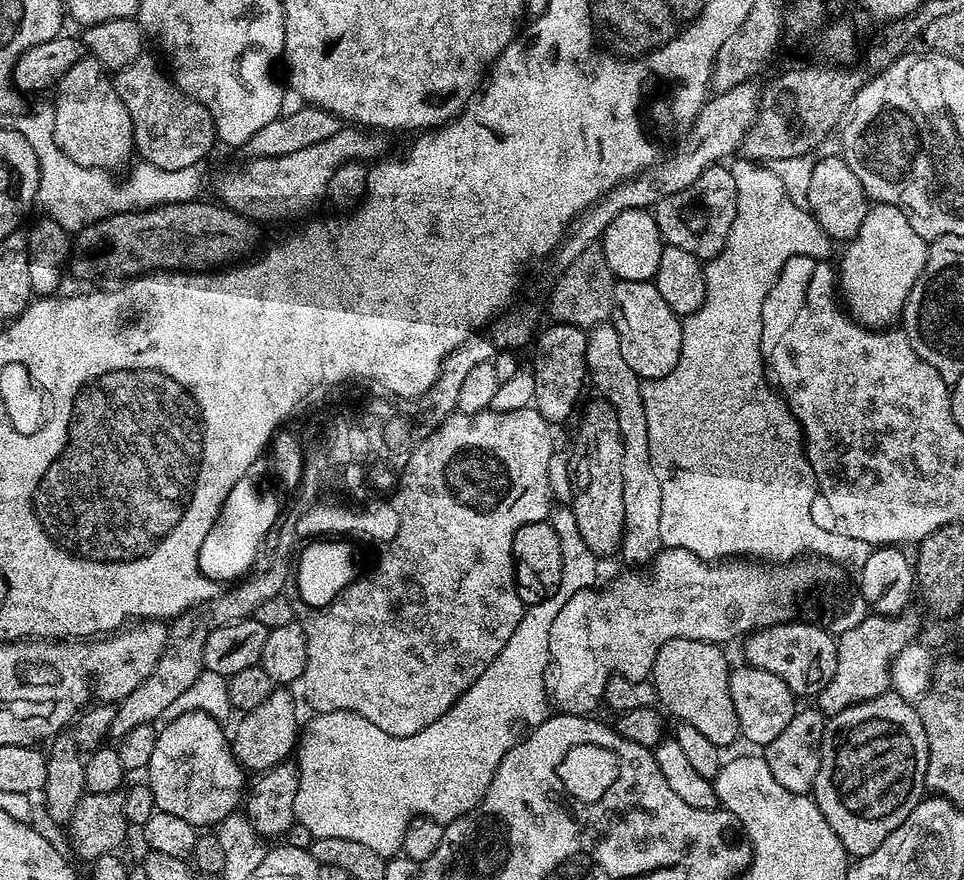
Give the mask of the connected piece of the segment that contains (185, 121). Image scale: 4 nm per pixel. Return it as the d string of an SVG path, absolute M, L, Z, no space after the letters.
M151 54L138 57L130 66L126 66L121 72L115 73L114 83L118 98L122 98L122 106L130 114L132 123L132 143L137 157L145 160L145 165L162 170L186 170L186 166L194 166L204 162L208 151L217 147L216 127L210 118L210 110L202 106L194 98L190 98L182 89L173 82L171 75L155 60Z

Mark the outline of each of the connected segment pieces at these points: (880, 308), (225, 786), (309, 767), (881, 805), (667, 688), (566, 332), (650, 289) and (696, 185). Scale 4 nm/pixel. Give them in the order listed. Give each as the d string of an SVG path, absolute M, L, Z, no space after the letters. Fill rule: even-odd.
M873 203L868 209L866 218L862 222L862 230L854 239L847 241L844 257L840 260L840 292L845 296L848 304L847 311L853 320L864 327L873 330L888 330L892 324L901 319L904 307L908 301L910 290L914 290L914 282L922 274L928 257L928 244L923 236L920 236L910 226L906 214L901 208L895 208L889 204Z
M191 712L190 714L182 714L181 716L172 716L165 728L161 727L156 734L156 745L154 746L154 755L151 756L150 762L146 769L146 782L152 787L152 793L156 799L156 807L159 811L165 812L166 814L174 814L177 818L186 818L186 822L195 824L197 826L203 826L203 824L209 824L209 826L215 826L220 823L220 821L225 820L226 817L233 815L237 811L236 808L241 807L242 797L246 792L246 780L244 784L244 776L246 777L245 769L240 767L240 761L236 759L232 754L230 747L229 737L226 735L224 737L224 727L225 725L219 720L215 720L213 716L207 716L204 712Z
M553 595L537 604L527 605L518 626L514 626L514 634L510 634L510 642L506 642L506 646L502 646L498 658L494 658L494 662L490 662L490 666L486 666L486 670L478 678L478 682L474 682L474 686L470 686L470 690L466 690L458 703L446 714L442 714L442 718L430 722L430 726L426 726L418 734L413 736L391 736L382 730L378 730L378 726L374 726L374 722L362 718L356 712L321 712L313 715L313 720L308 724L308 733L305 736L303 733L298 744L300 781L298 782L298 798L294 798L294 810L296 811L298 823L306 826L306 830L310 830L310 834L314 838L318 836L322 838L350 838L354 842L362 842L366 846L370 846L370 850L374 850L379 856L392 858L401 851L406 826L416 817L428 816L431 820L437 820L439 824L446 825L452 820L457 820L462 814L477 808L482 802L482 798L486 794L486 790L490 786L502 758L510 751L513 744L517 743L518 737L521 735L520 727L523 724L535 726L541 724L543 720L549 719L550 697L546 677L548 674L548 655L550 654L550 626L554 626L554 618L558 618L560 610L562 610L560 600L556 600Z
M891 690L885 692L883 696L870 698L866 702L850 706L846 710L825 719L824 733L820 743L818 778L814 782L811 795L816 801L818 810L822 810L822 818L826 818L826 822L830 822L830 830L834 830L834 834L838 834L838 838L842 842L842 846L848 851L849 857L859 858L878 850L878 846L882 846L882 842L886 842L886 838L890 838L890 834L894 834L894 830L898 830L898 826L902 826L902 822L906 822L906 818L910 818L914 806L918 806L926 795L924 779L926 778L927 765L928 743L926 742L926 730L920 721L920 713L909 701L904 700Z
M671 640L656 655L650 677L657 701L680 716L676 718L683 723L710 738L721 750L727 749L727 744L734 743L740 736L738 710L734 710L734 698L730 698L730 663L723 650L720 644L708 644L704 640Z
M552 322L549 325L549 328L544 333L541 331L534 340L536 357L532 360L532 396L536 399L533 400L534 406L542 414L542 418L547 420L549 425L557 426L556 424L562 423L572 411L577 411L581 403L580 391L583 390L584 384L586 388L588 332L574 327L573 324Z
M616 280L612 289L612 310L618 338L622 342L622 358L630 365L630 370L639 376L641 381L666 378L678 366L678 354L682 354L682 334L684 325L681 317L666 306L662 294L658 294L655 283L650 280Z
M717 162L705 169L689 188L685 189L675 201L680 212L696 211L696 220L700 224L687 224L684 220L672 220L662 228L662 235L669 244L682 246L682 250L690 250L701 262L712 260L726 246L727 235L734 223L735 211L738 209L738 188L734 184L734 174L728 166ZM716 216L716 224L708 224Z

